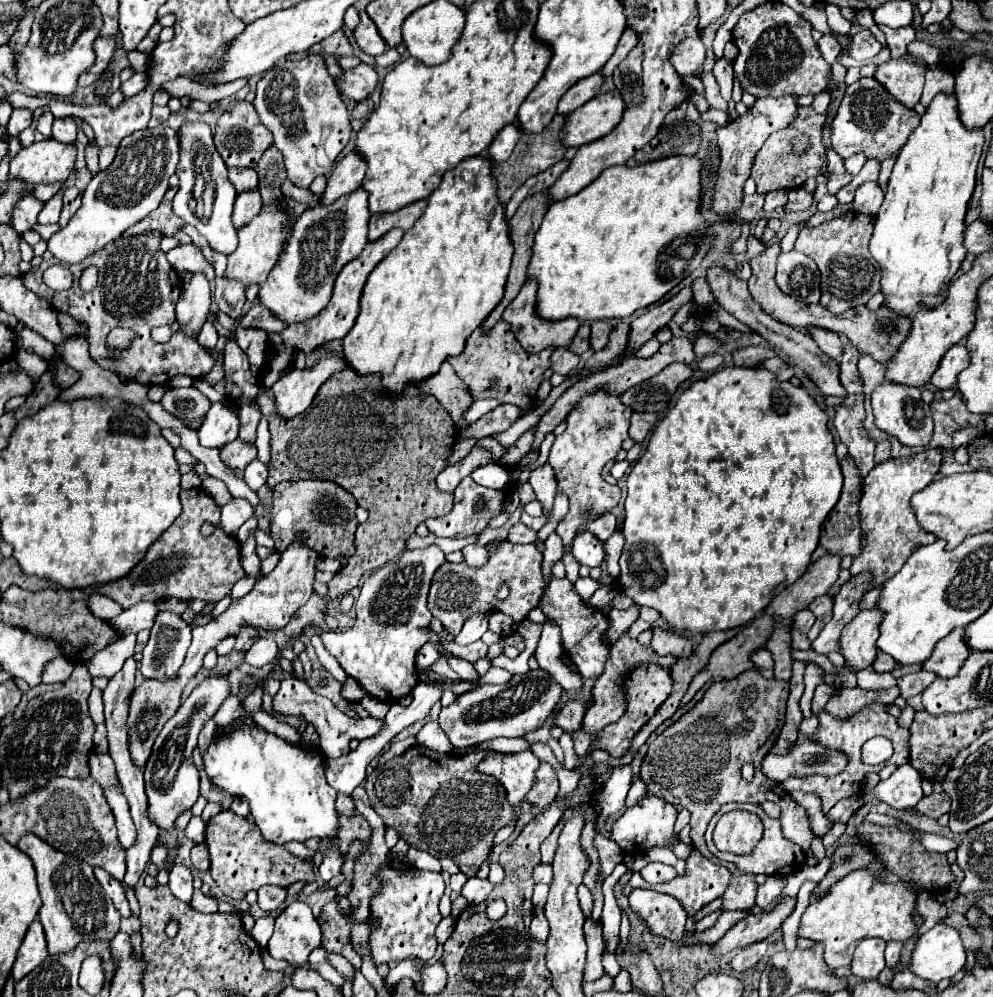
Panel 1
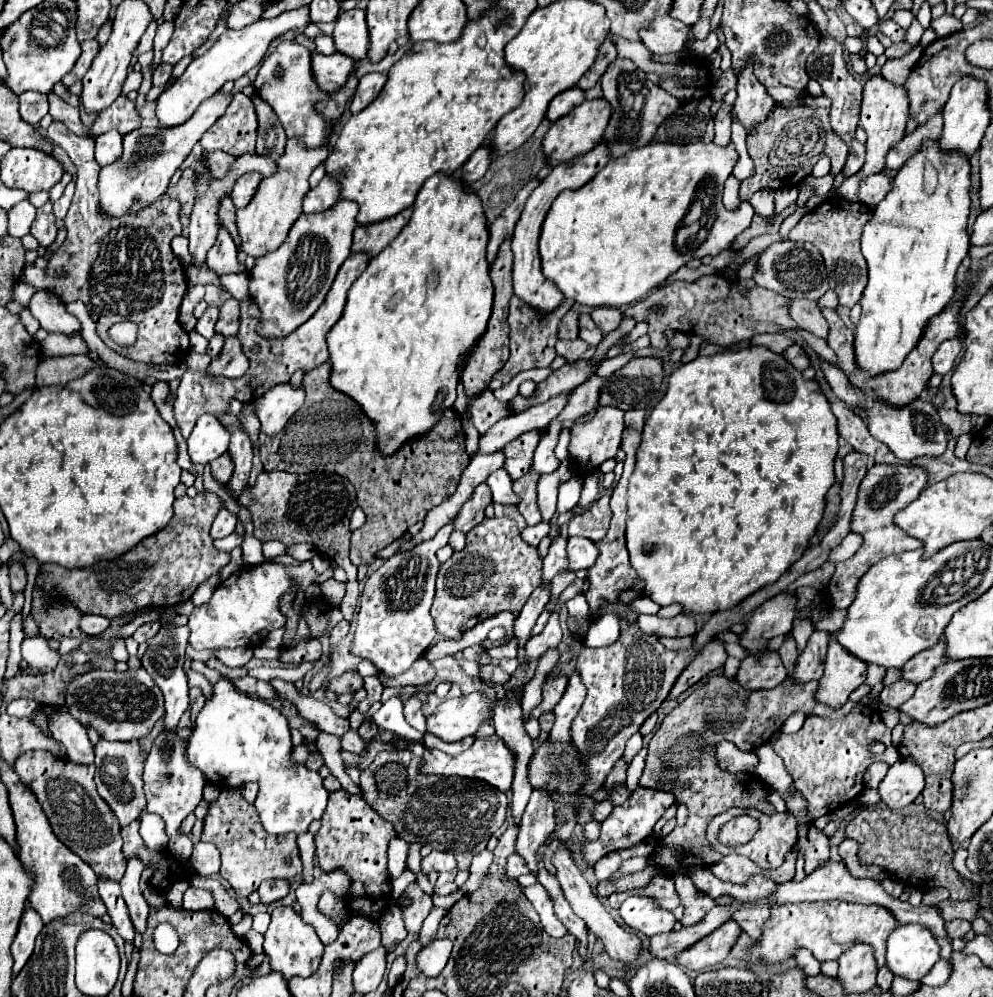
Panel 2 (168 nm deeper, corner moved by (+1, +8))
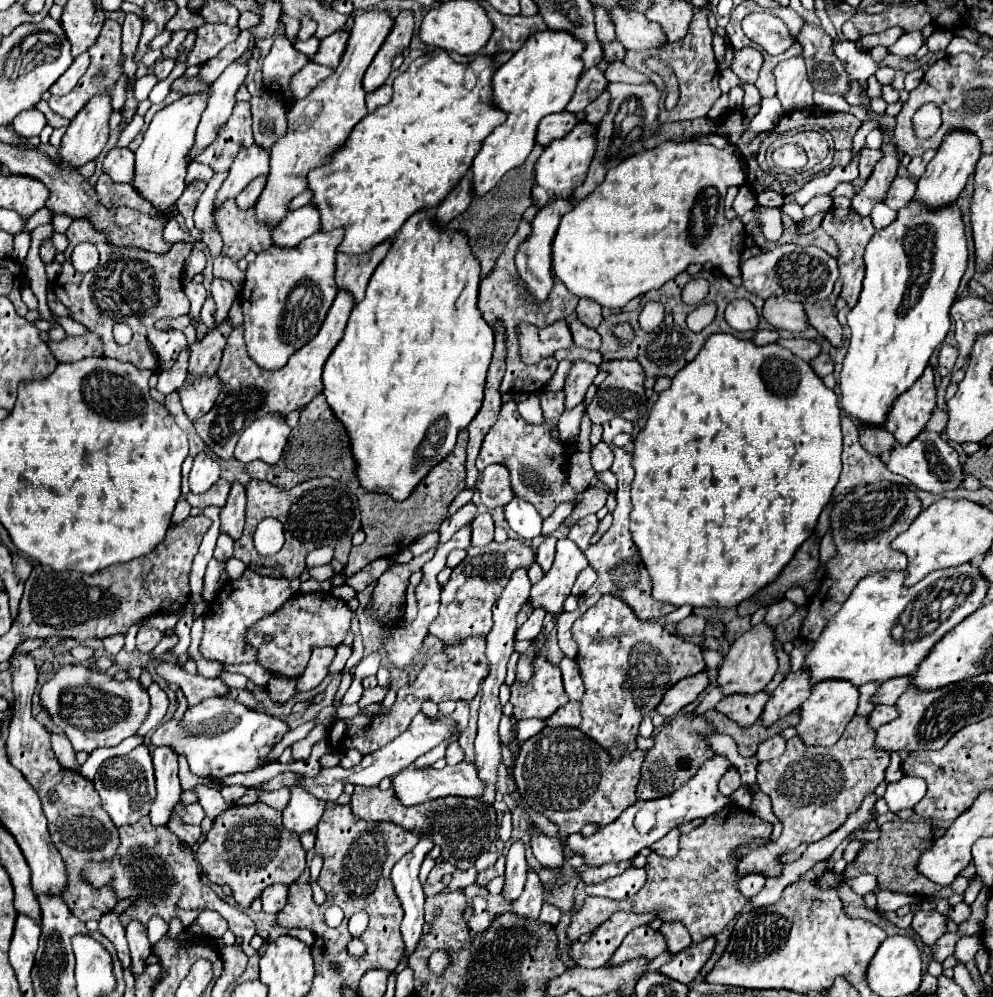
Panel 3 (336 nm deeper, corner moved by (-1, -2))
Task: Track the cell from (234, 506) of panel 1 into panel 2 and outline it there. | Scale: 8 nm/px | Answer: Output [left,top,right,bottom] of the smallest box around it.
[211,508,235,538]

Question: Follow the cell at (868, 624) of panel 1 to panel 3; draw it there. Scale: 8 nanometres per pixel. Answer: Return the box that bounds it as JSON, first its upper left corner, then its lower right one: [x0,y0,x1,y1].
[797,680,859,746]

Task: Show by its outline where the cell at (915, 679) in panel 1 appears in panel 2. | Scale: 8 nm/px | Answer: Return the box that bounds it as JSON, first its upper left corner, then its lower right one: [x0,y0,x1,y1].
[881,680,915,708]

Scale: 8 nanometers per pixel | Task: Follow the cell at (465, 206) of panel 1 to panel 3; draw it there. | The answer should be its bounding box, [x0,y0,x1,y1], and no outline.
[323,210,493,500]

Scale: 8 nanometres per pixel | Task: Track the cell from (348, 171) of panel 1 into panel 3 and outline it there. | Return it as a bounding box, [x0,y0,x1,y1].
[273,204,321,246]

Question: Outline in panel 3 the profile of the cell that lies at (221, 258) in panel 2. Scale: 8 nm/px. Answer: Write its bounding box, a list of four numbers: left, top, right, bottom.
[211,278,235,324]

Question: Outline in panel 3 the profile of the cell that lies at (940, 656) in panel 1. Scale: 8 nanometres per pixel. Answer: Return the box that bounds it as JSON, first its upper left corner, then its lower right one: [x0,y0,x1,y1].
[873,676,913,704]

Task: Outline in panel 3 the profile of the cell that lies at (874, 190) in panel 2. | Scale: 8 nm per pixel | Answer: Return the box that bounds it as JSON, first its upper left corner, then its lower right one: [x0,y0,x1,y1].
[883,176,917,210]

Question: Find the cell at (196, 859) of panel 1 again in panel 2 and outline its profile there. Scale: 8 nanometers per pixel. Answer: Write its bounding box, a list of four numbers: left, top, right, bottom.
[191,842,221,876]

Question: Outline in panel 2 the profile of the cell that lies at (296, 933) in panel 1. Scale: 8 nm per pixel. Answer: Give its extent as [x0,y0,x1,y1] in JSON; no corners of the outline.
[265,906,323,980]

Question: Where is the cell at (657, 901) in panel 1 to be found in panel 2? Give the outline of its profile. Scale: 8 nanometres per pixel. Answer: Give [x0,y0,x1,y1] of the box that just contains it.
[619,896,677,936]

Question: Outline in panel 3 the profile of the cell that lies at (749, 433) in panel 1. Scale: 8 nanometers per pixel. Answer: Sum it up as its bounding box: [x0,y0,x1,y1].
[631,334,841,608]

